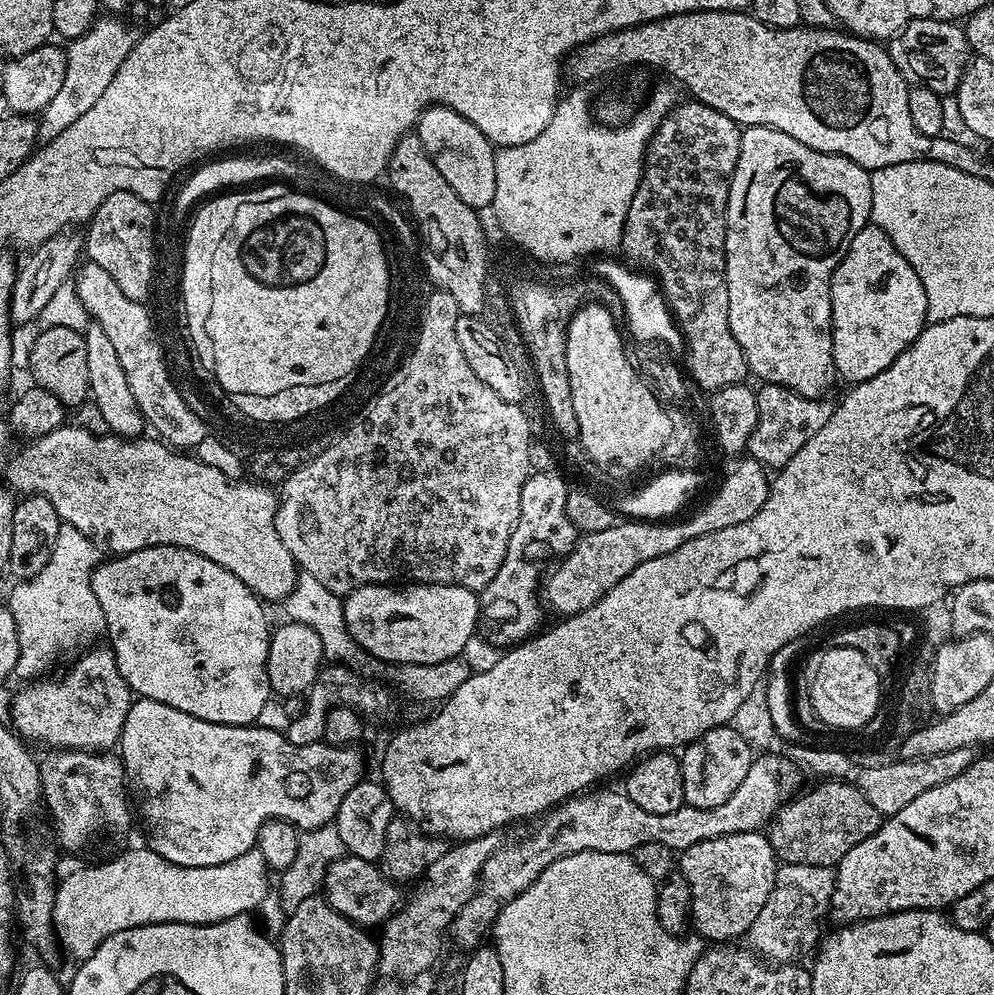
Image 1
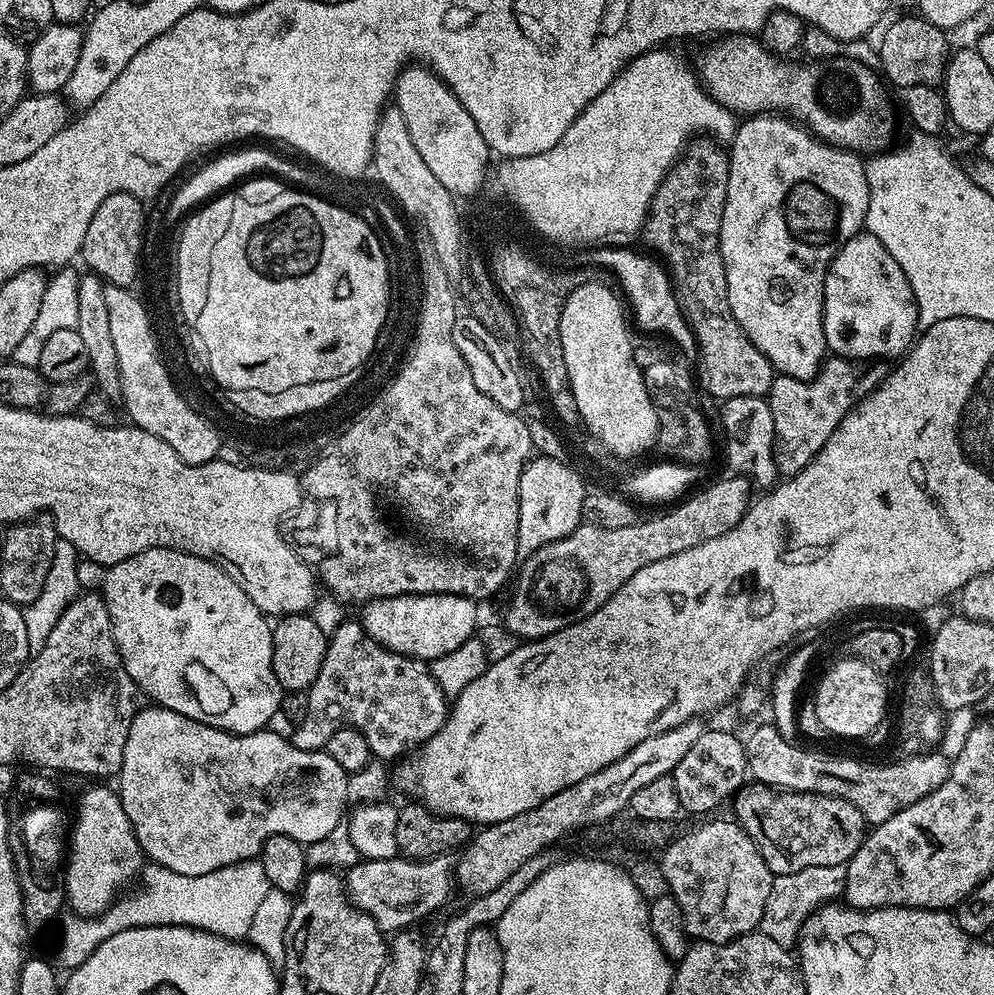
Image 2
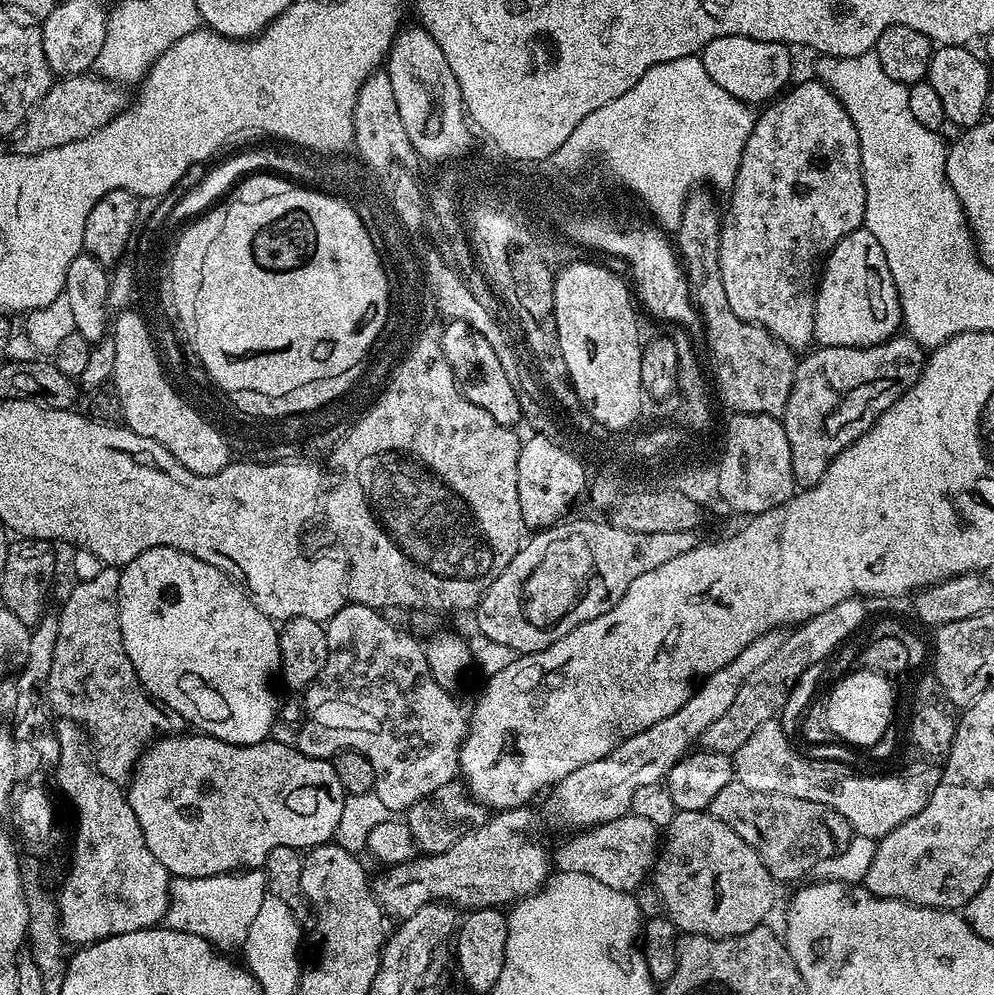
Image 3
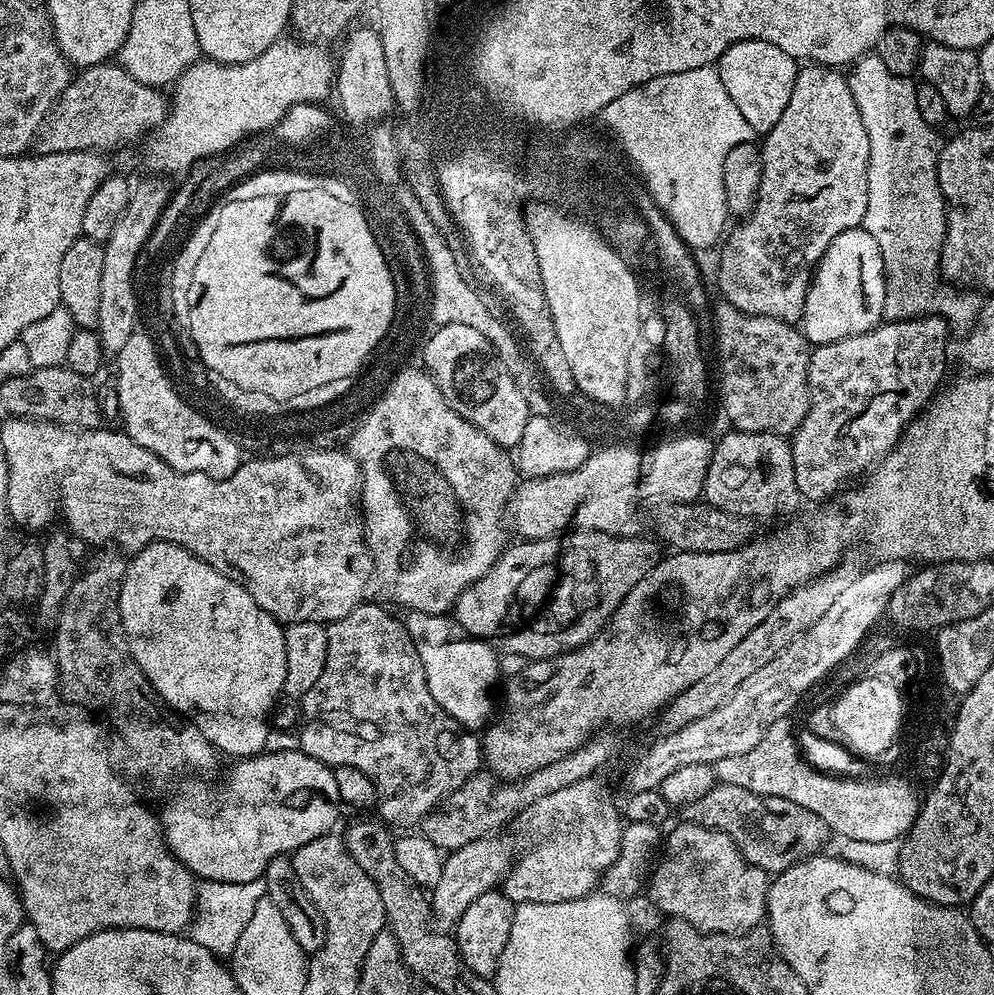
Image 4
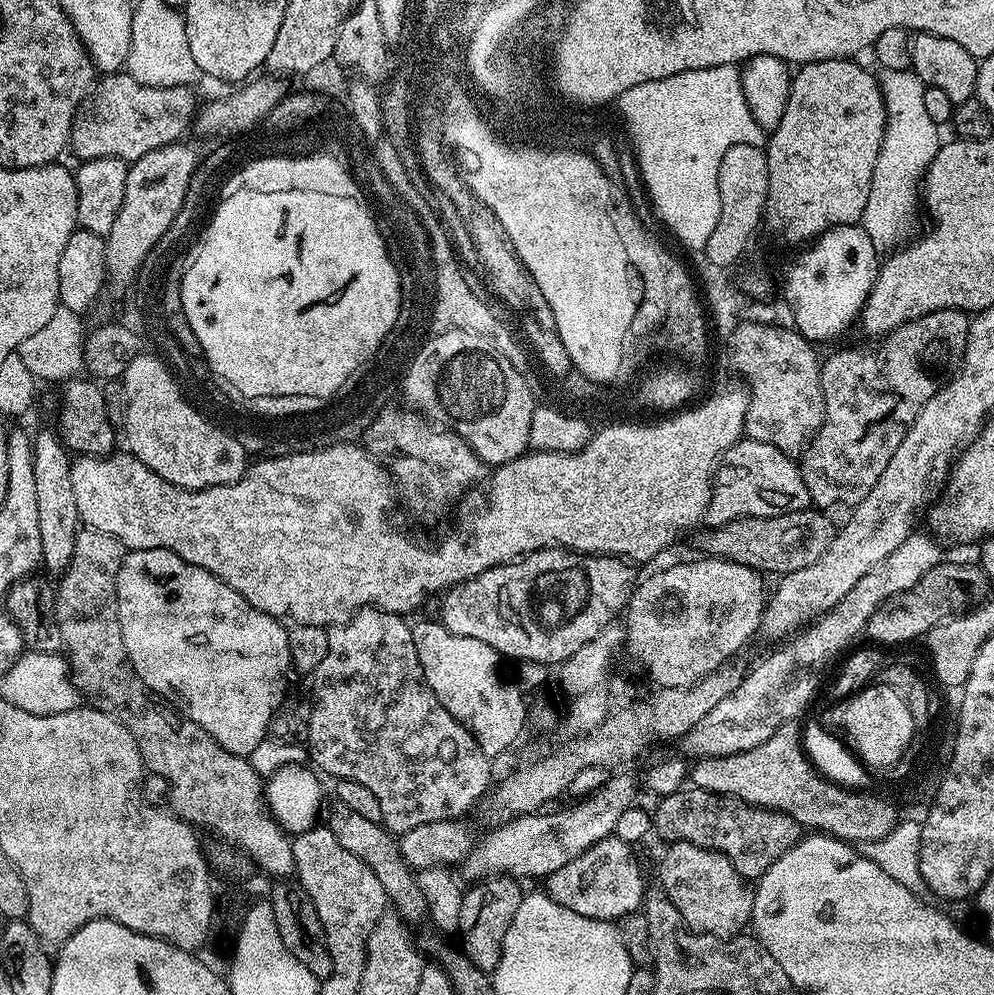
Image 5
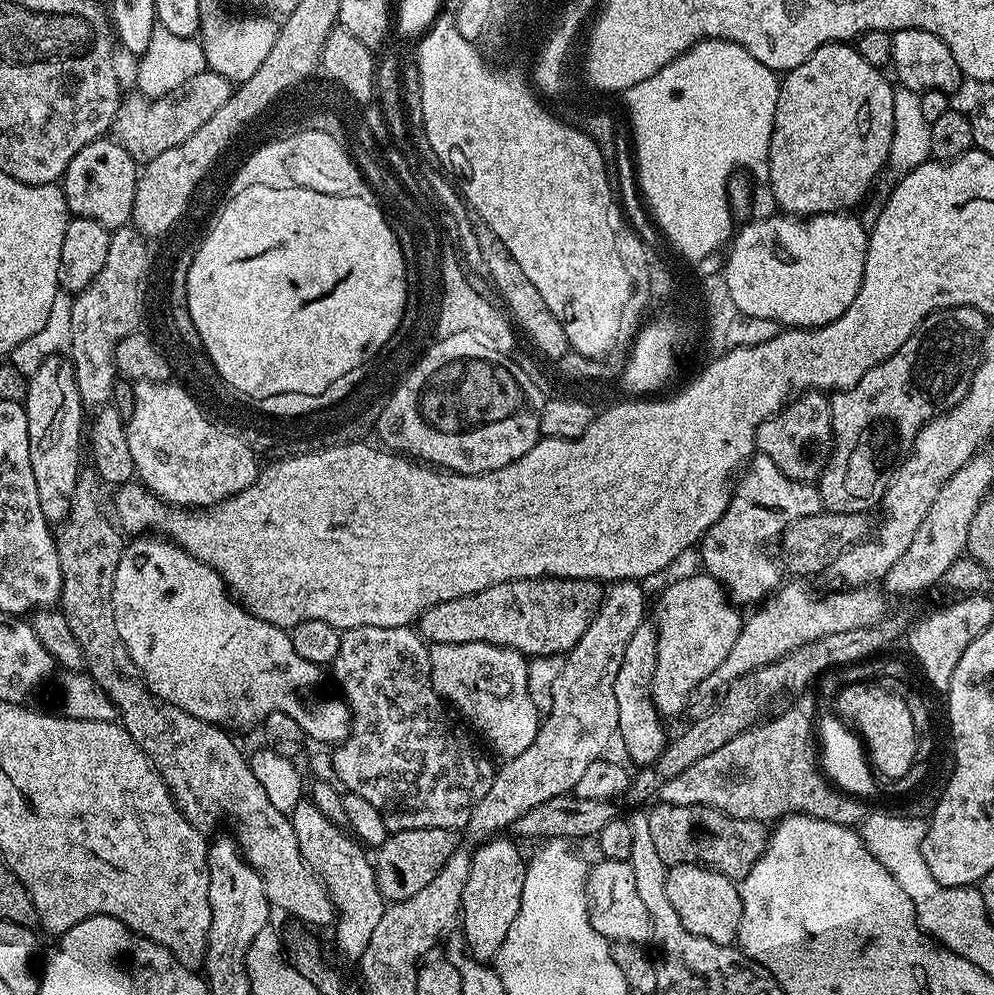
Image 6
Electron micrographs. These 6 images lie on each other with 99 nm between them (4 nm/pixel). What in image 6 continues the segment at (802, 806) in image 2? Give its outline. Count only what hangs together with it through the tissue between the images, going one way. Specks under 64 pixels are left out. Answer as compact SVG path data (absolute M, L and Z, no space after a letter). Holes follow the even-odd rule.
M656 802L647 809L646 815L650 822L650 834L654 838L654 846L658 849L662 862L669 866L701 863L705 868L714 868L723 876L728 876L739 882L746 874L750 874L752 864L768 846L770 832L761 821L734 818L717 808L707 808L701 804L698 806L678 806L677 804Z

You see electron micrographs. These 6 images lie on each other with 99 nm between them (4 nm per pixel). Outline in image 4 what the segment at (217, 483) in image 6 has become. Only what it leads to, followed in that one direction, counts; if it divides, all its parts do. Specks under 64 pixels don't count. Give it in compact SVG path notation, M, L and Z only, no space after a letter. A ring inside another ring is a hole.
M138 330L122 346L120 355L115 357L116 364L116 400L120 403L120 416L124 419L123 431L128 433L130 439L138 442L138 446L146 446L150 454L158 454L162 462L166 462L174 470L179 472L201 472L212 476L216 480L226 480L234 470L238 470L242 463L242 451L230 437L224 433L218 425L212 423L204 416L191 408L186 401L179 396L172 384L172 380L166 371L162 353L148 332Z

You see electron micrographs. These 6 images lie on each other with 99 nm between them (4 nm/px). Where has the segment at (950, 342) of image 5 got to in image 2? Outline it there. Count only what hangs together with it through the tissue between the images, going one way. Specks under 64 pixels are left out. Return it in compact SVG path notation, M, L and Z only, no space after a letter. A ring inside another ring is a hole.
M842 356L825 359L820 374L812 380L799 380L777 374L767 394L774 418L774 458L777 473L793 476L801 472L826 446L830 434L865 396L883 382L886 368L880 362L853 362Z

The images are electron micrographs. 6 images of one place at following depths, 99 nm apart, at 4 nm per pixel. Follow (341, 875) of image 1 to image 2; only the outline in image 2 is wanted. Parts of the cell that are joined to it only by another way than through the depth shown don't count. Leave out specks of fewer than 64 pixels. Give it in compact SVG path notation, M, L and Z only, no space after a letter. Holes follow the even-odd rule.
M399 854L381 860L361 859L360 863L347 869L343 881L348 901L354 906L358 906L358 910L368 912L381 932L395 934L416 926L419 920L426 919L431 912L442 907L451 898L452 884L454 888L454 860L448 854L431 856L429 860L409 860Z

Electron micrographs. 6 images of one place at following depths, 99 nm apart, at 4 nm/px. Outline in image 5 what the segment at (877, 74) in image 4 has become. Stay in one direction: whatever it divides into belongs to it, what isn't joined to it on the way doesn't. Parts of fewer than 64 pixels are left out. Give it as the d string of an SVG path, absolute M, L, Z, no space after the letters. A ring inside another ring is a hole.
M883 70L878 79L886 122L882 146L878 150L878 162L874 162L874 178L870 182L870 198L866 198L862 227L876 249L892 250L903 245L913 235L911 232L912 223L916 220L916 204L918 208L918 189L928 164L934 162L938 154L942 137L941 129L929 118L922 99L926 85L916 77L915 72Z

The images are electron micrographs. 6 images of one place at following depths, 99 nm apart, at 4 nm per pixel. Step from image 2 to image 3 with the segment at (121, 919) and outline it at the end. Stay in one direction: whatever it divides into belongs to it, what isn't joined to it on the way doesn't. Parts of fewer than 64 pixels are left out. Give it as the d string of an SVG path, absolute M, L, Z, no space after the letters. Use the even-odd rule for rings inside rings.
M237 870L202 878L178 876L170 886L163 923L179 932L198 934L198 938L210 942L219 951L232 954L235 948L236 951L243 949L246 933L258 915L264 895L266 881L260 870Z

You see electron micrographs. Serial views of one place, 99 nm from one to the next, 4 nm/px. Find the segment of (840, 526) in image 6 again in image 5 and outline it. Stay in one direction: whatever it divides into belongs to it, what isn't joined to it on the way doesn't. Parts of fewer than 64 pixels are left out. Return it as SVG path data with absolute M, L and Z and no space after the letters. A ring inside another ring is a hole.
M809 506L797 512L787 512L777 516L743 516L726 522L722 526L708 530L700 540L701 553L718 560L733 560L735 564L745 564L761 574L776 572L783 574L802 570L826 554L830 542L836 539L837 525L827 511Z

